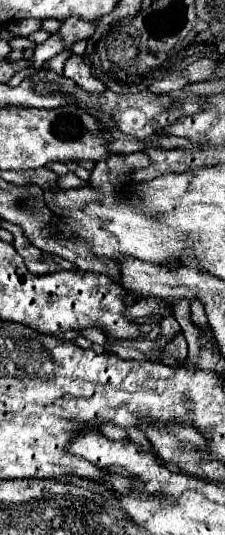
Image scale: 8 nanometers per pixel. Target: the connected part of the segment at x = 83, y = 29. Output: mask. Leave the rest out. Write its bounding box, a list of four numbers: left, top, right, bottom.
[59,19,97,49]

